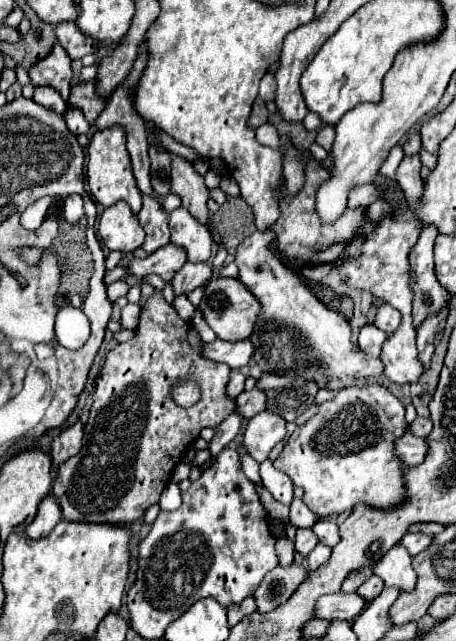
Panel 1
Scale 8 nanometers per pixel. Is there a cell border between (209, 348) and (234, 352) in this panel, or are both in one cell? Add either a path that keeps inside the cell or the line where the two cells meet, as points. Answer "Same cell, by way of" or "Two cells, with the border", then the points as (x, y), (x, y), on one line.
Same cell, by way of (209, 351), (226, 357)

